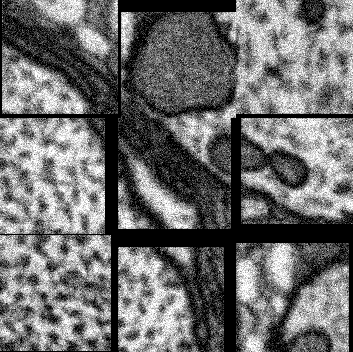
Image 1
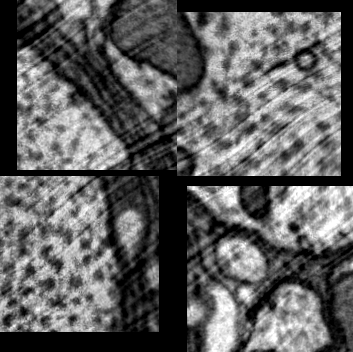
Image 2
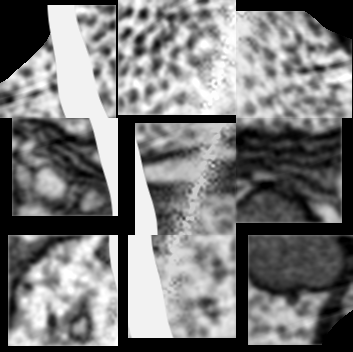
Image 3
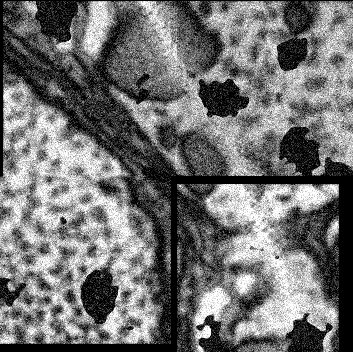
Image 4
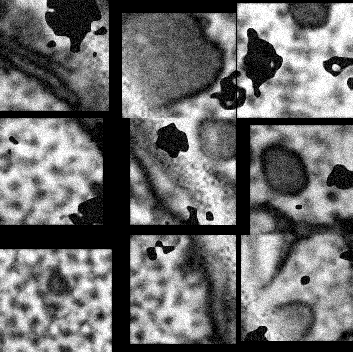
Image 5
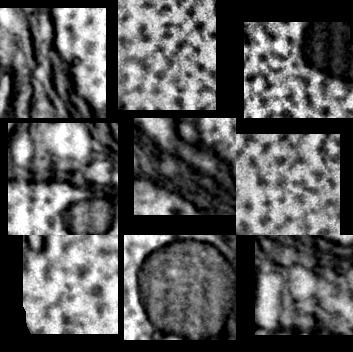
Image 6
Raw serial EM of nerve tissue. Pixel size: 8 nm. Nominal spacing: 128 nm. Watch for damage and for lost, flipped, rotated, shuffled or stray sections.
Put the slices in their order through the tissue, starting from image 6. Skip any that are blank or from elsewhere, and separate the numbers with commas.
6, 3, 1, 5, 4, 2

